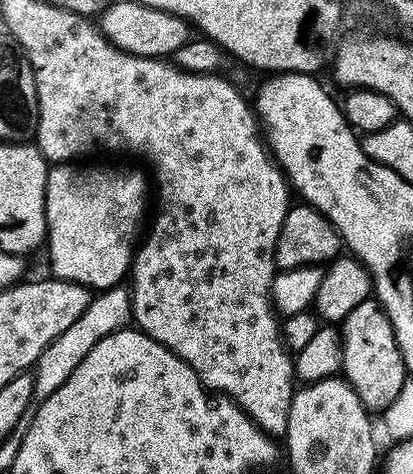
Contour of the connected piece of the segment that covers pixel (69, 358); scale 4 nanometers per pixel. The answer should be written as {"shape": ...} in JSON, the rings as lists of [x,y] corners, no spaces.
{"shape":[[[126,286],[108,287],[106,291],[96,294],[89,309],[85,309],[85,313],[81,313],[81,317],[77,317],[77,321],[73,321],[73,325],[61,333],[61,337],[52,341],[35,362],[35,399],[42,401],[49,397],[49,393],[57,393],[57,389],[69,381],[69,373],[73,373],[73,369],[85,361],[89,349],[93,349],[97,341],[109,337],[109,333],[124,330],[131,322],[131,292]]]}

